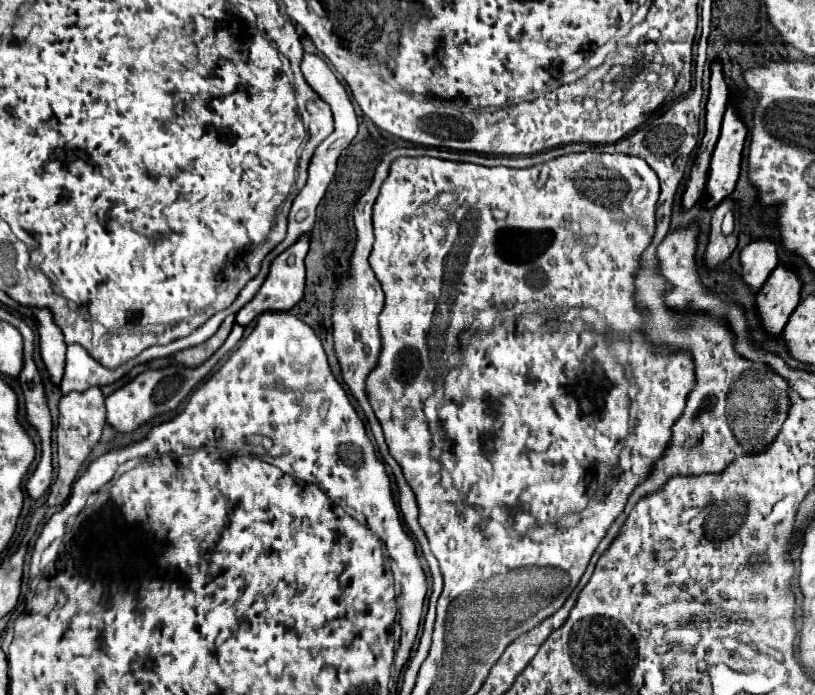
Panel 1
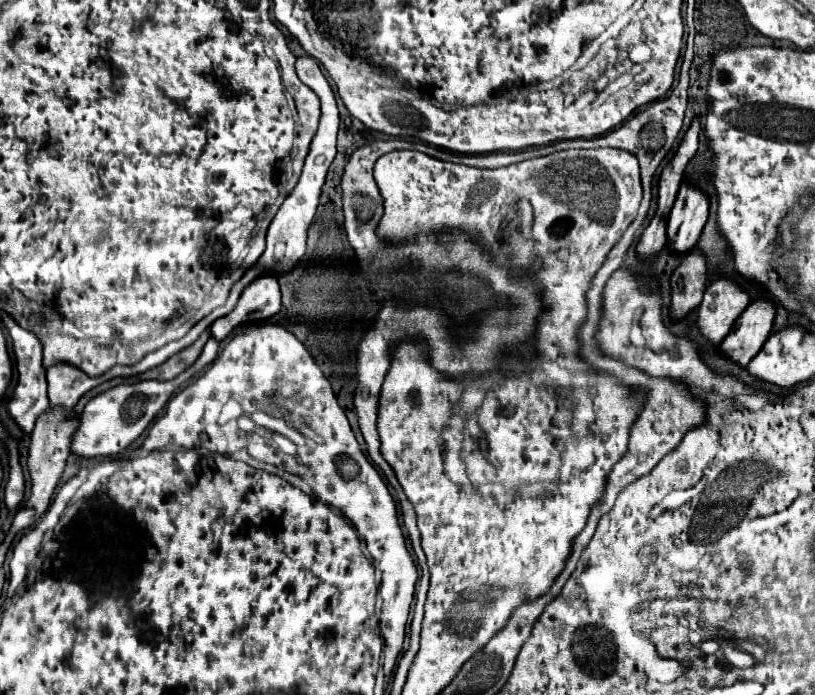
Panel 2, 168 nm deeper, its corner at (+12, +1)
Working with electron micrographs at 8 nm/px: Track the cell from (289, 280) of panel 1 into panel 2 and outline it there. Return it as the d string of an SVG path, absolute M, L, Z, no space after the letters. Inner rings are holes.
M261 276L253 280L241 294L237 306L231 314L219 318L211 326L211 336L215 340L227 338L239 324L263 322L281 310L281 290L275 276Z

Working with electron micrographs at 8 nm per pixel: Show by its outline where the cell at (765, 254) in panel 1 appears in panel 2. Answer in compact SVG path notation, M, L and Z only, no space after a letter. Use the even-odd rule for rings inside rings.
M725 278L711 282L695 318L701 336L711 346L719 346L747 304L749 296L737 282Z

